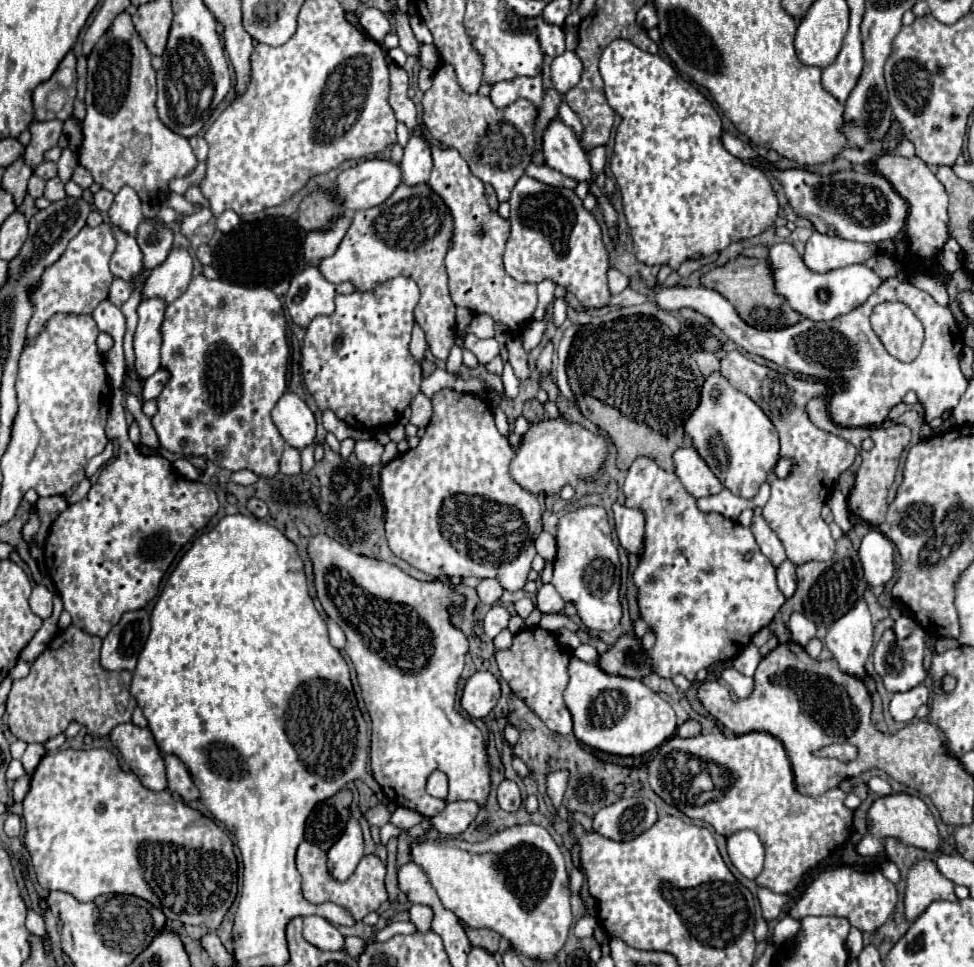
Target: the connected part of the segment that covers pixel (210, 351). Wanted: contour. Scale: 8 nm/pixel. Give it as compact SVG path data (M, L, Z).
M194 276L188 290L176 298L172 304L168 304L166 308L166 318L162 324L162 366L168 368L170 372L170 380L164 386L162 394L158 396L158 412L152 418L152 426L158 434L160 446L166 448L168 452L180 454L180 456L204 456L210 462L214 462L220 468L226 468L230 472L236 470L252 470L258 476L274 476L278 472L278 462L280 462L280 452L284 452L284 438L280 436L278 428L274 426L270 412L274 408L274 404L278 402L278 398L284 394L286 390L286 366L288 366L288 342L286 342L286 318L282 312L282 304L278 300L278 296L264 286L258 288L244 288L244 286L236 286L224 280L208 280L206 276Z

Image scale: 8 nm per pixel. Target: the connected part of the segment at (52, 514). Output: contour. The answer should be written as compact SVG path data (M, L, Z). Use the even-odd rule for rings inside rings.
M48 496L48 498L38 498L38 504L36 504L36 510L38 510L38 516L40 516L40 530L36 534L36 544L42 548L44 546L44 540L48 536L48 530L50 530L50 524L56 520L56 516L60 512L66 510L66 500L62 496Z

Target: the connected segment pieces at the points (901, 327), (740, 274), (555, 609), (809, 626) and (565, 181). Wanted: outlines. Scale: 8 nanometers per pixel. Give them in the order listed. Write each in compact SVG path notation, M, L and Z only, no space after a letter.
M886 302L874 308L872 328L886 350L900 362L912 362L922 348L922 324L916 314L900 304Z
M742 256L740 258L732 258L726 266L714 268L708 274L702 276L702 284L706 288L712 288L716 292L720 292L726 300L732 302L732 306L736 308L738 316L760 330L772 330L772 328L786 328L796 324L802 316L798 312L794 312L786 298L774 292L774 274L772 274L772 264L768 260L762 258L748 258Z
M552 584L538 588L536 602L538 602L542 614L560 614L564 608L564 600L560 598L560 594L556 592L556 588Z
M792 614L788 620L788 628L792 632L792 638L796 644L806 646L808 640L812 640L816 636L816 624L808 618L804 618L802 614Z
M528 164L526 174L540 180L540 182L544 182L544 184L548 184L548 186L558 186L558 188L576 188L576 184L578 184L574 178L568 178L568 176L560 174L558 170L548 168L546 164L542 164L542 166Z

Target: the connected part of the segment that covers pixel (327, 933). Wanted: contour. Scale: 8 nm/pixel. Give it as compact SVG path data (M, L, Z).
M306 916L304 918L304 938L320 948L320 950L342 950L344 936L338 932L334 924L320 916Z

